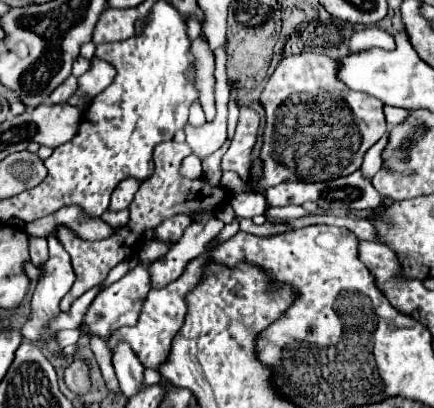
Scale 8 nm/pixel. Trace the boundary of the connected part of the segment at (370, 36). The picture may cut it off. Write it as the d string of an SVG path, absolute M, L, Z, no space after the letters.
M369 27L369 29L355 31L351 41L349 41L349 47L351 47L351 53L353 51L365 51L365 49L371 49L371 47L391 51L391 49L395 49L395 39L389 33L385 33L377 27Z

